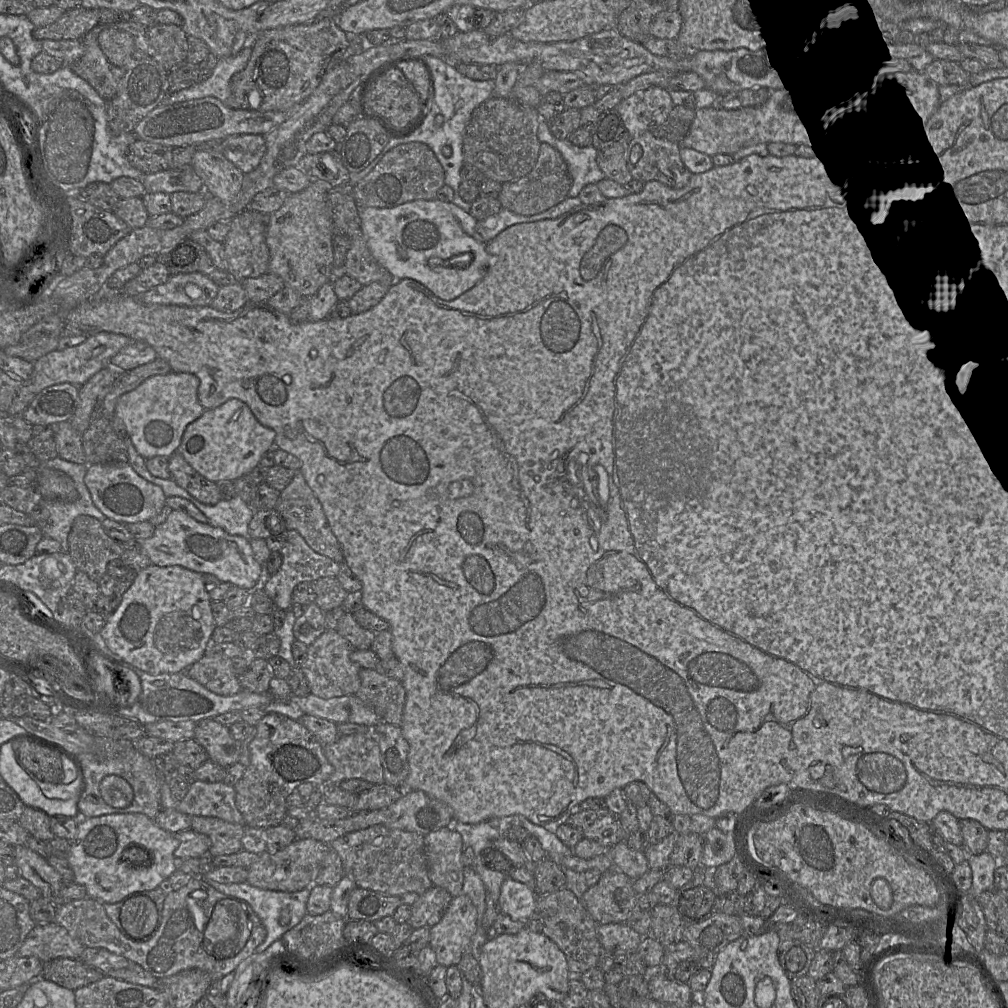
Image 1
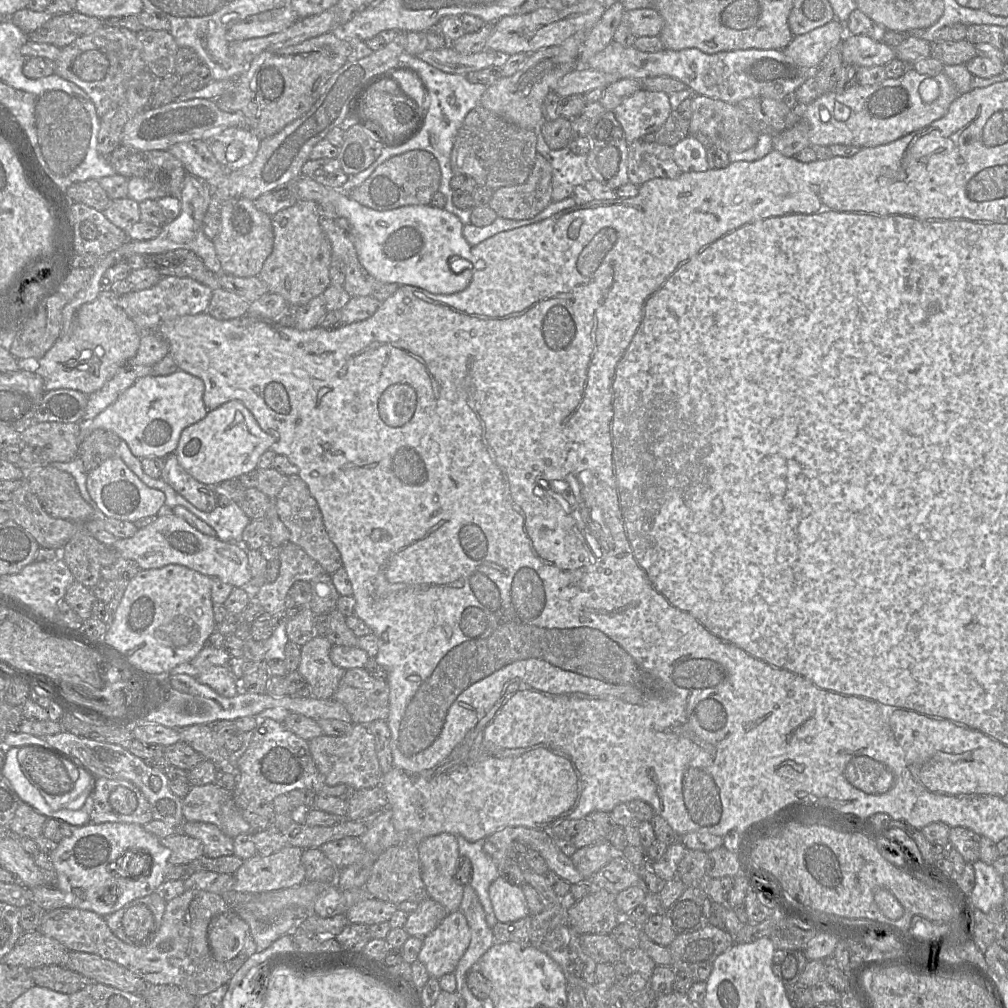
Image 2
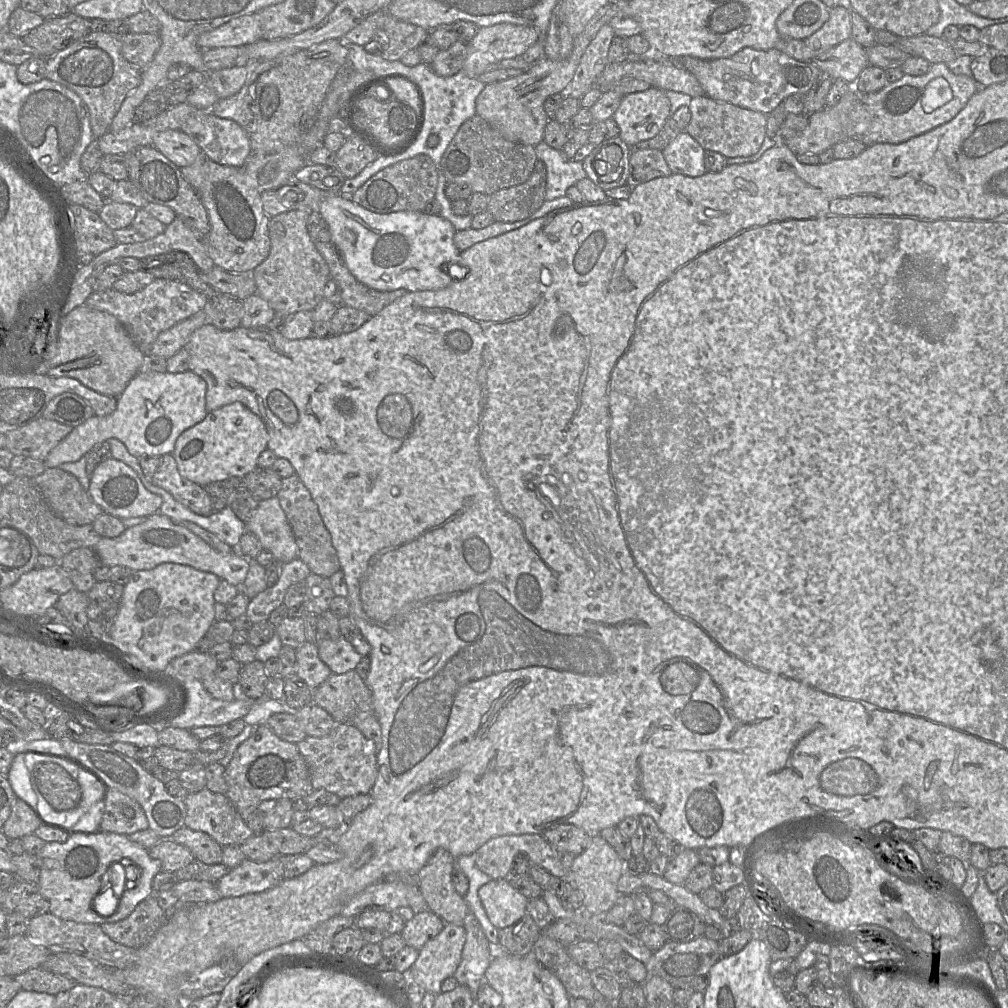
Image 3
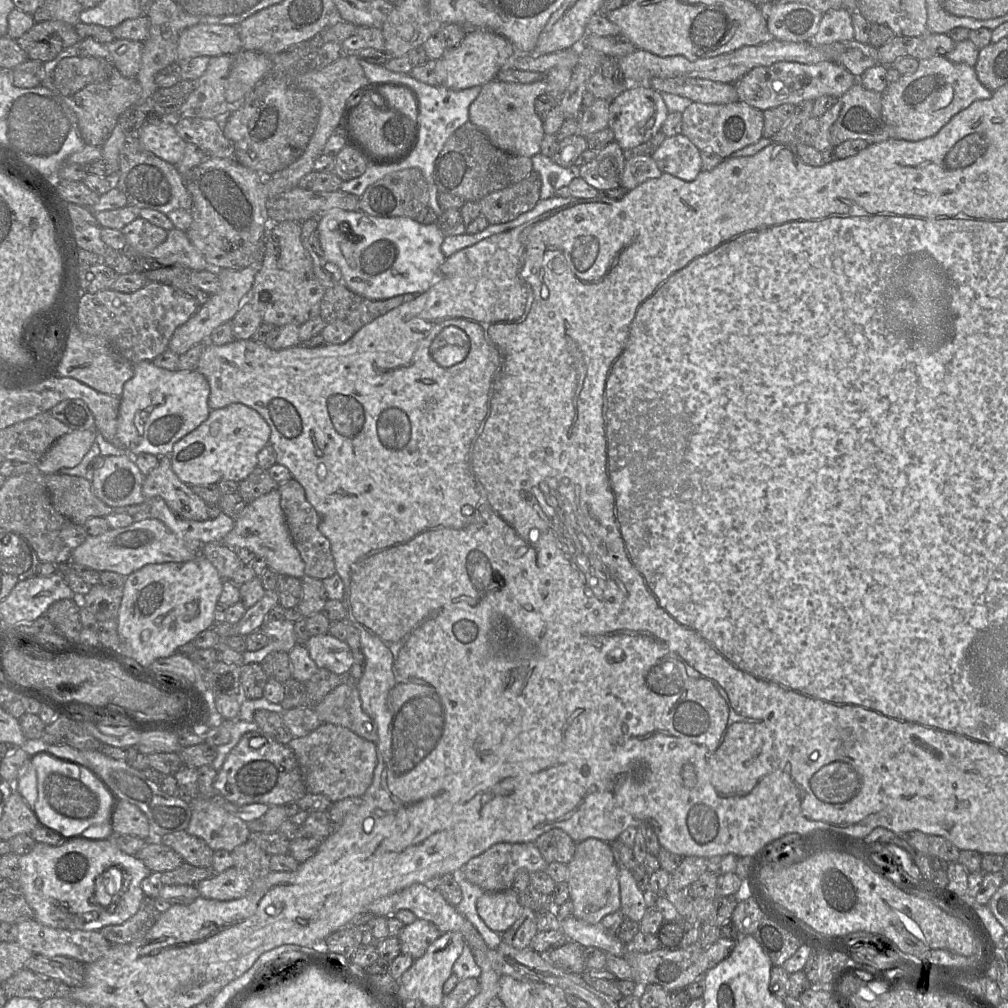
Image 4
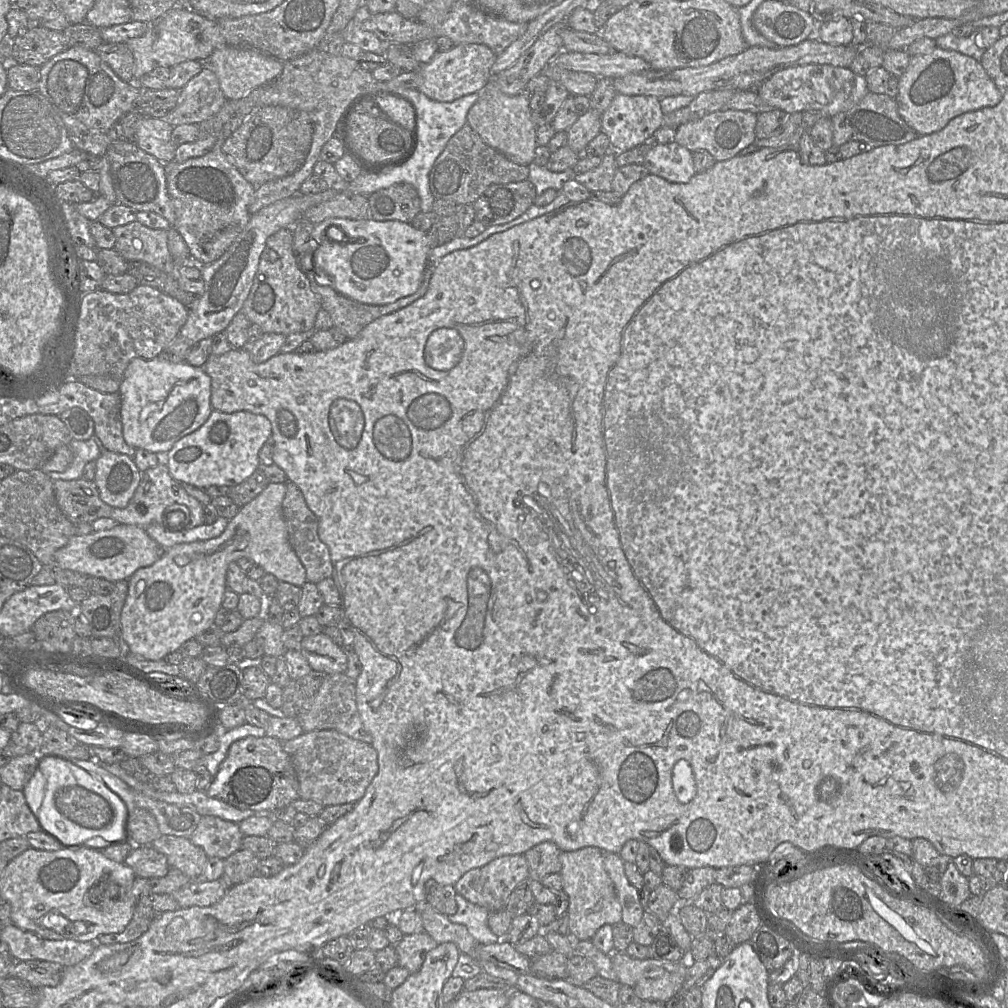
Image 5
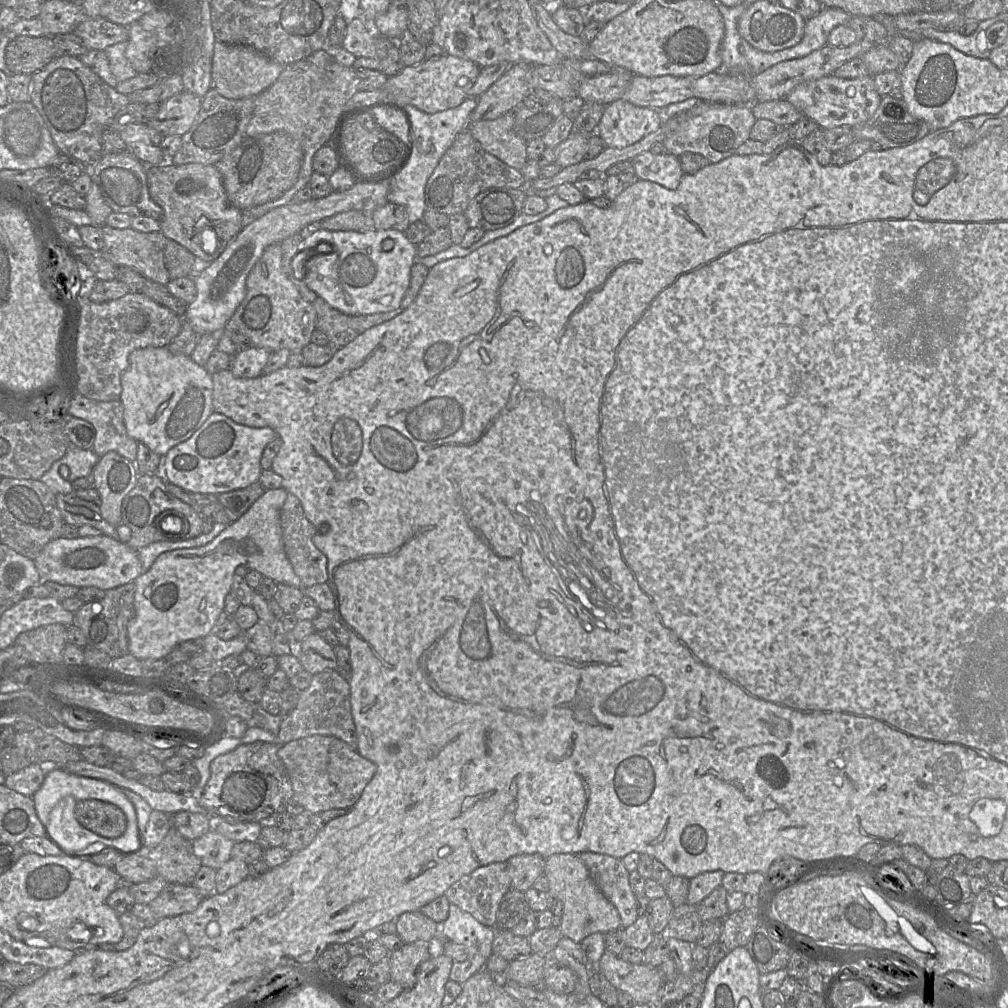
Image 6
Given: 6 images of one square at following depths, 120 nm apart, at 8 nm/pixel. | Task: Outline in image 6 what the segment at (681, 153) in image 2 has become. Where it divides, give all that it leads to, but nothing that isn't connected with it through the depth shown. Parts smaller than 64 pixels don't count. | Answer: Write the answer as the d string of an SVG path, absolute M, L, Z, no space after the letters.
M648 150L630 161L639 179L658 183L667 189L678 188L684 175L679 158L668 152L654 154Z

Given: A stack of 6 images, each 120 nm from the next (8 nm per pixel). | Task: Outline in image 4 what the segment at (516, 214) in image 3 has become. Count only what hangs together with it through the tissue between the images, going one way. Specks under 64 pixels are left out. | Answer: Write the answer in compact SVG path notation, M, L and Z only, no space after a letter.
M531 171L523 180L489 193L479 200L481 213L489 224L501 224L516 219L533 209L540 200L541 179Z

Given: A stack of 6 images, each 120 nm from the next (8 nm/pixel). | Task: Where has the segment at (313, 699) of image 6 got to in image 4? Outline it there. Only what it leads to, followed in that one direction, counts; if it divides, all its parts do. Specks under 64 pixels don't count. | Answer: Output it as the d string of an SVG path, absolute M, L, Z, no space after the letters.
M347 682L330 691L313 709L322 723L348 728L360 737L376 743L377 724L363 710L361 703L356 682Z

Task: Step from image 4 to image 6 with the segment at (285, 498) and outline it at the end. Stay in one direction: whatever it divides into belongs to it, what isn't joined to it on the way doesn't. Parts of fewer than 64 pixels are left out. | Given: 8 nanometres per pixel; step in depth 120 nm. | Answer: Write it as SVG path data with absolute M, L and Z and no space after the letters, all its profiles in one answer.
M292 493L283 503L280 520L285 553L303 587L327 582L327 557L313 543L315 527Z

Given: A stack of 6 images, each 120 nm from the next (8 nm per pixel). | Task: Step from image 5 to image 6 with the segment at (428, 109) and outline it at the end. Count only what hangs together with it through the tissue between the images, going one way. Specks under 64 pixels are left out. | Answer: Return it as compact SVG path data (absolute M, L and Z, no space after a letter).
M467 97L458 106L433 114L423 112L412 105L403 106L406 118L411 125L411 156L407 165L389 182L388 201L406 208L410 224L423 219L427 208L425 188L428 179L456 135L466 128L470 114L477 106L477 100L477 97Z

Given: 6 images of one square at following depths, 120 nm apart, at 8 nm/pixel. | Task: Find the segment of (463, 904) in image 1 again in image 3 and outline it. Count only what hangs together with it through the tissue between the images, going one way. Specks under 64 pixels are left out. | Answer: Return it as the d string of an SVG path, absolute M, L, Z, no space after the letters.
M445 924L442 931L419 951L418 958L408 972L408 978L427 992L441 993L443 981L454 976L466 941L463 926Z

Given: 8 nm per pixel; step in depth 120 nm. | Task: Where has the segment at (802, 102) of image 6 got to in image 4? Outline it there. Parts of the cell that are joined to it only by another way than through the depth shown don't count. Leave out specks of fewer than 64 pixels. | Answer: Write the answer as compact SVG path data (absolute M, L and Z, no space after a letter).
M780 61L771 66L751 69L734 83L738 102L744 102L762 112L782 104L797 105L805 100L816 100L823 95L841 97L856 82L856 78L843 66L831 61L817 64Z

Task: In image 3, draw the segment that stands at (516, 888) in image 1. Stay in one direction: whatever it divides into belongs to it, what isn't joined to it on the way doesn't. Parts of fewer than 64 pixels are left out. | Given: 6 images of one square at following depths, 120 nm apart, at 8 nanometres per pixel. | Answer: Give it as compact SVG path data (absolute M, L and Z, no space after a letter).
M492 879L478 890L490 922L497 928L509 927L526 913L528 899L514 889L507 879Z

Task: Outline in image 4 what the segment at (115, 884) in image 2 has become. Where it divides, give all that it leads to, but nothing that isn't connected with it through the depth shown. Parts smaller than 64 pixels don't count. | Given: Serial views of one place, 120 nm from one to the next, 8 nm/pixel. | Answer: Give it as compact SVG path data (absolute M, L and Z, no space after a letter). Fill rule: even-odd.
M113 838L76 839L61 846L36 843L29 853L20 856L19 863L20 877L13 885L19 888L33 909L34 919L45 926L62 929L67 929L67 922L76 923L84 931L100 931L107 926L121 925L134 916L145 898L141 883L152 873L141 860L123 853ZM110 868L120 869L127 879L118 899L107 904L105 896L110 895L104 879L112 875L101 876ZM56 911L64 913L66 918L56 918Z

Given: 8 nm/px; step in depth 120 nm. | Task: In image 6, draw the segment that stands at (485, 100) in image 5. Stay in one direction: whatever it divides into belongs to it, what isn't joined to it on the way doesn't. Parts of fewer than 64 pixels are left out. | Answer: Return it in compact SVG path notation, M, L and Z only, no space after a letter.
M514 111L494 120L467 124L471 135L490 154L520 171L527 160L526 143L513 130Z

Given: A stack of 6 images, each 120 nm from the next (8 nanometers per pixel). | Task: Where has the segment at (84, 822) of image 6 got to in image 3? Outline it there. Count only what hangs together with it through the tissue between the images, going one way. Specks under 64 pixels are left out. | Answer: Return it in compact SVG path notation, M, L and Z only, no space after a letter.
M26 752L24 761L37 796L36 812L42 823L69 831L94 804L105 800L106 785L95 776L80 771L75 765L69 763L75 769L75 777L67 761L33 752Z

